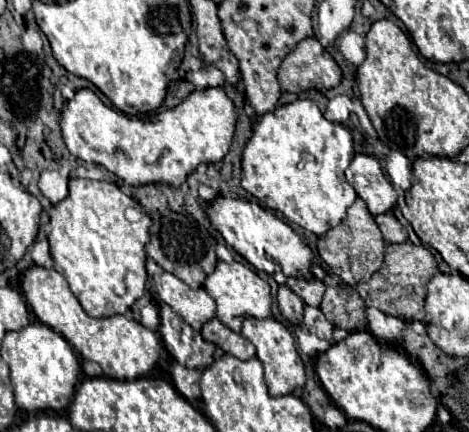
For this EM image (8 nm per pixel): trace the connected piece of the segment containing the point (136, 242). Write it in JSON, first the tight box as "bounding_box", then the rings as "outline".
{"bounding_box":[49,178,151,318],"outline":[[[73,178],[69,180],[67,198],[55,204],[49,216],[49,246],[55,270],[69,282],[83,310],[93,318],[125,314],[145,292],[145,244],[151,226],[147,212],[115,184]]]}

